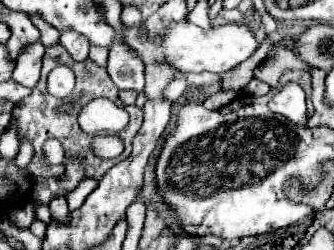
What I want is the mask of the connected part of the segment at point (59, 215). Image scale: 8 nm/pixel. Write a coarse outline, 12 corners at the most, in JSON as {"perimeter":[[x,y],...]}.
{"perimeter":[[63,196],[49,204],[55,222],[69,222],[69,208]]}

